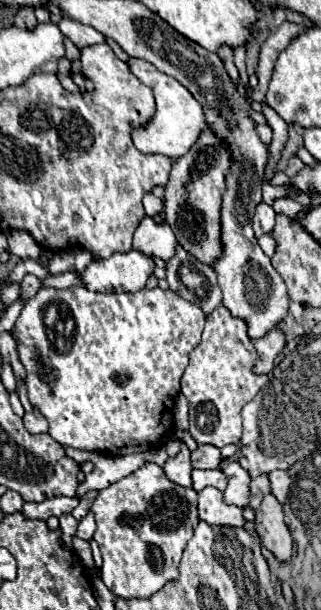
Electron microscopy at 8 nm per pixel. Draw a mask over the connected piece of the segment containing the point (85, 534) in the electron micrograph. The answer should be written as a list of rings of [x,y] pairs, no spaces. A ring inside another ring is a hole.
[[[88,510],[88,516],[78,524],[78,532],[76,532],[76,536],[82,538],[82,540],[92,540],[94,532],[96,532],[96,520],[94,520],[92,510]]]

